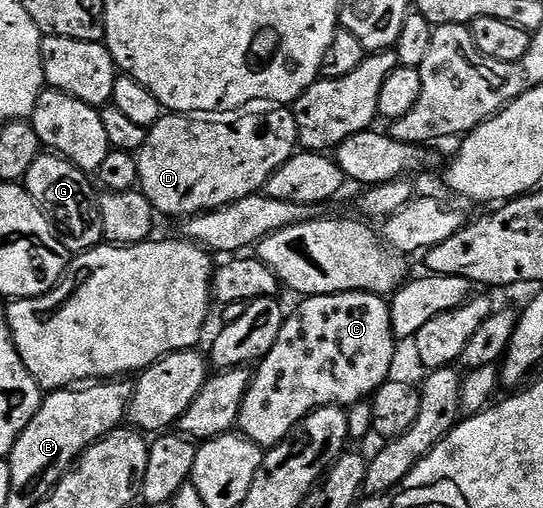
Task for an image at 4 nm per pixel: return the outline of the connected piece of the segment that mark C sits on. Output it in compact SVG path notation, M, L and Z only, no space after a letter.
M338 292L328 296L309 296L299 312L284 319L279 340L264 356L253 379L243 408L239 412L238 431L264 450L287 439L311 412L332 406L350 406L374 396L381 385L392 379L397 337L391 325L391 306L373 292Z

